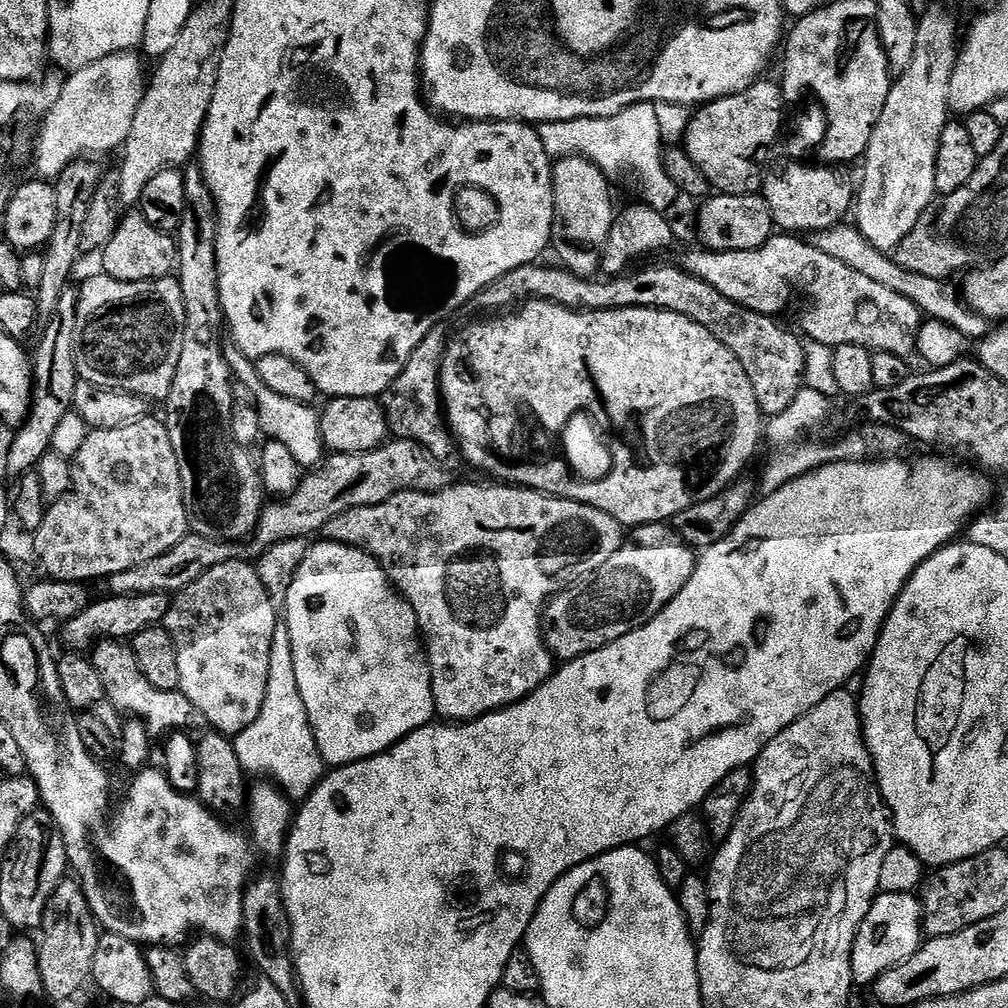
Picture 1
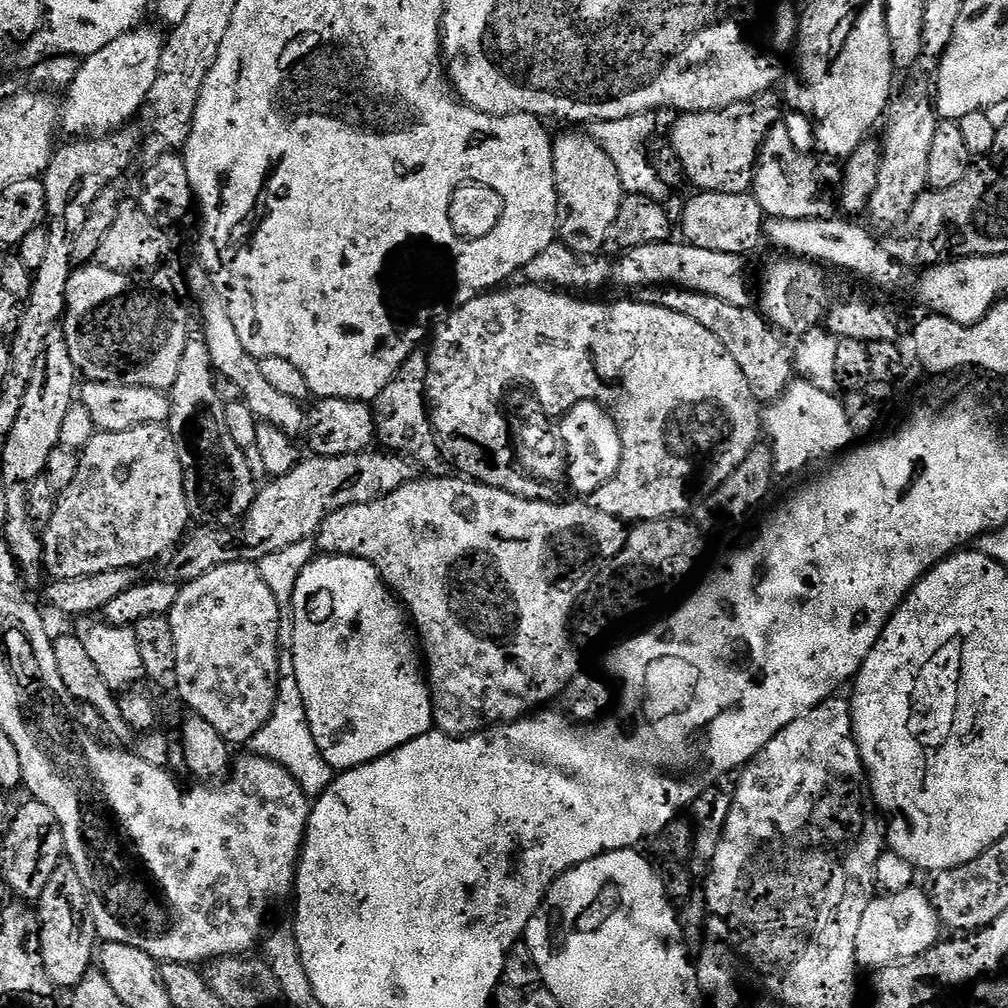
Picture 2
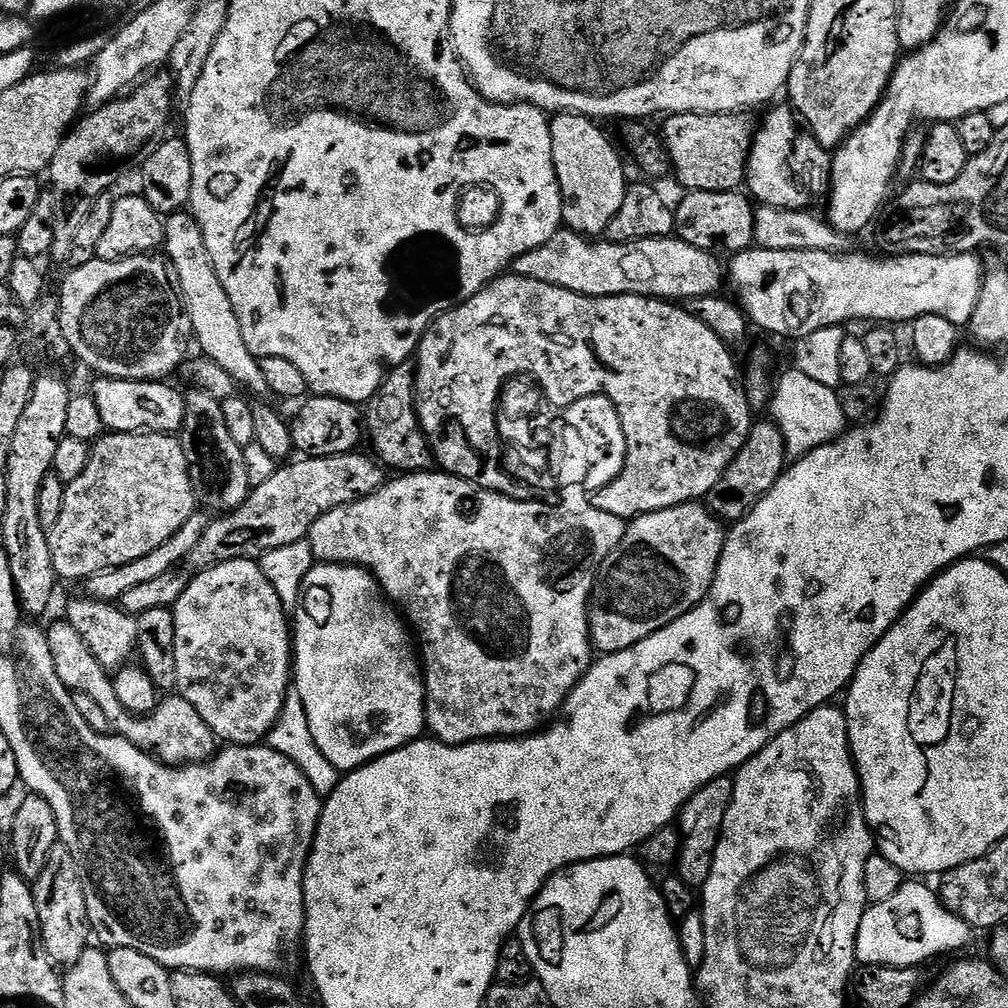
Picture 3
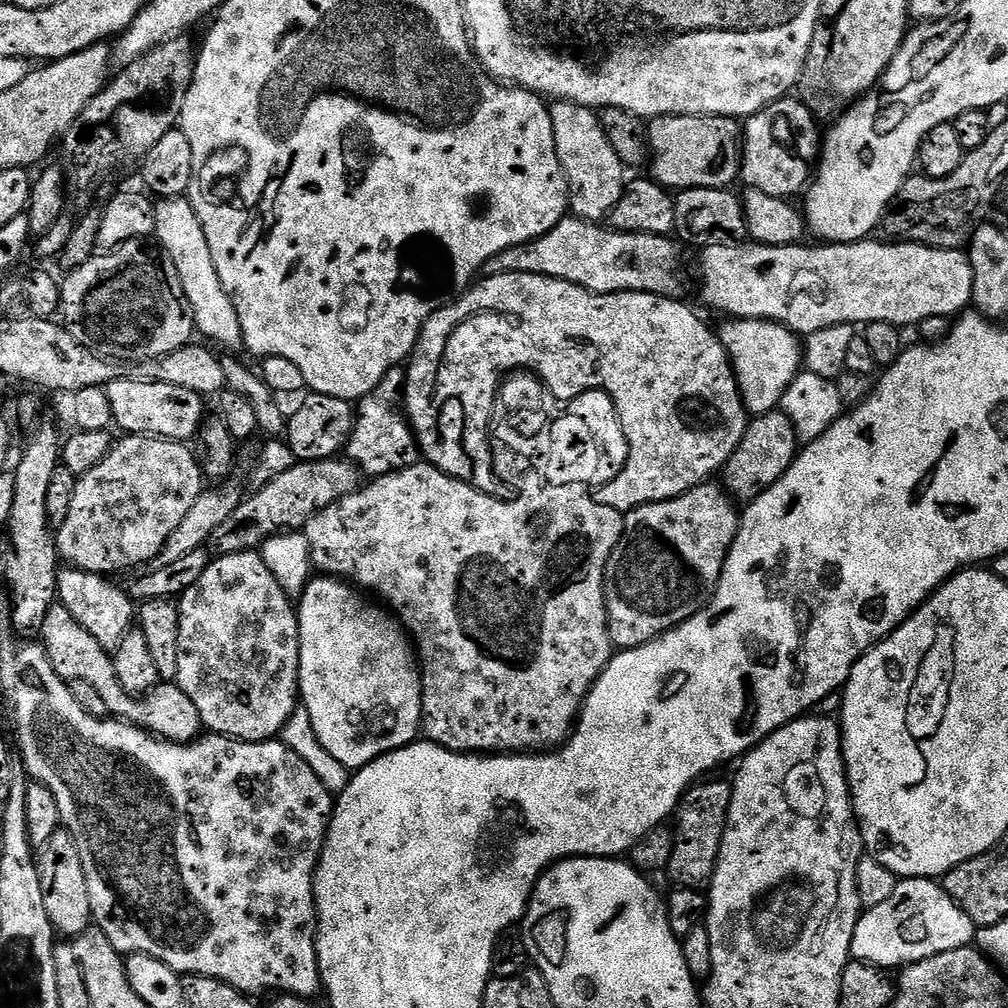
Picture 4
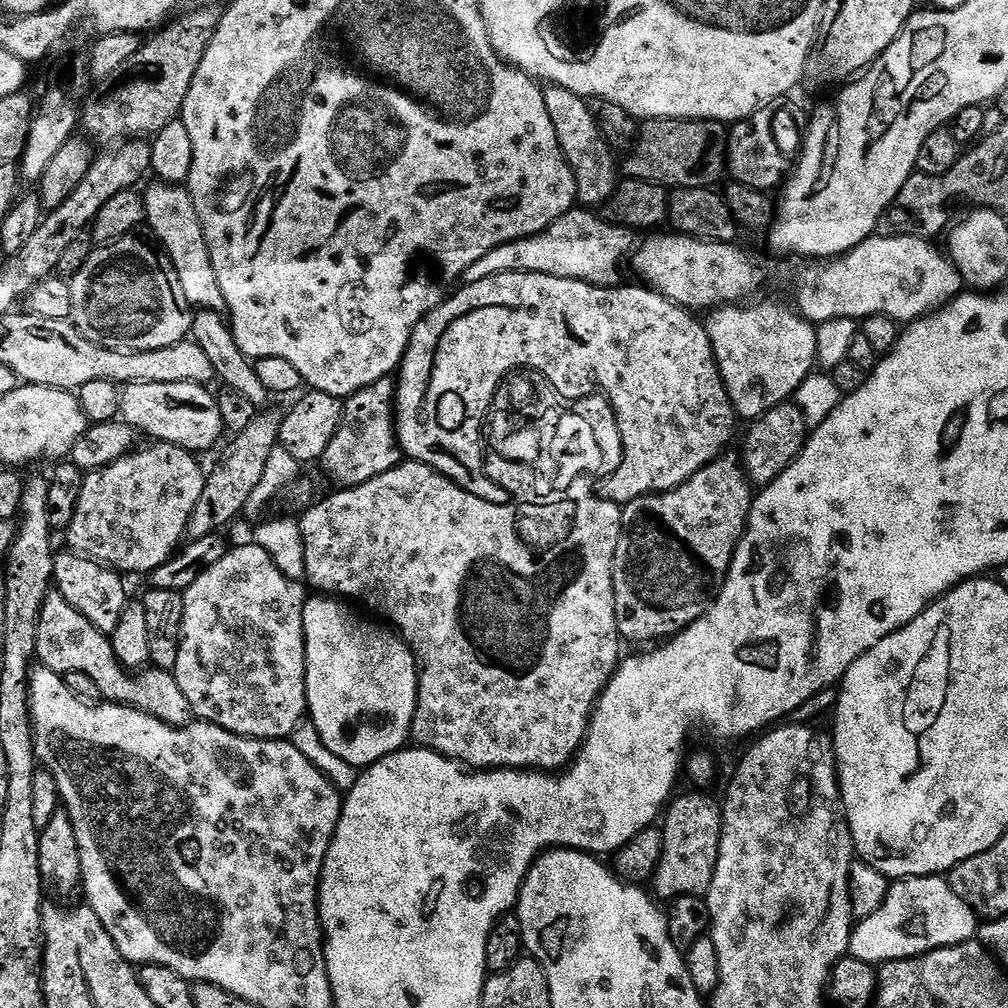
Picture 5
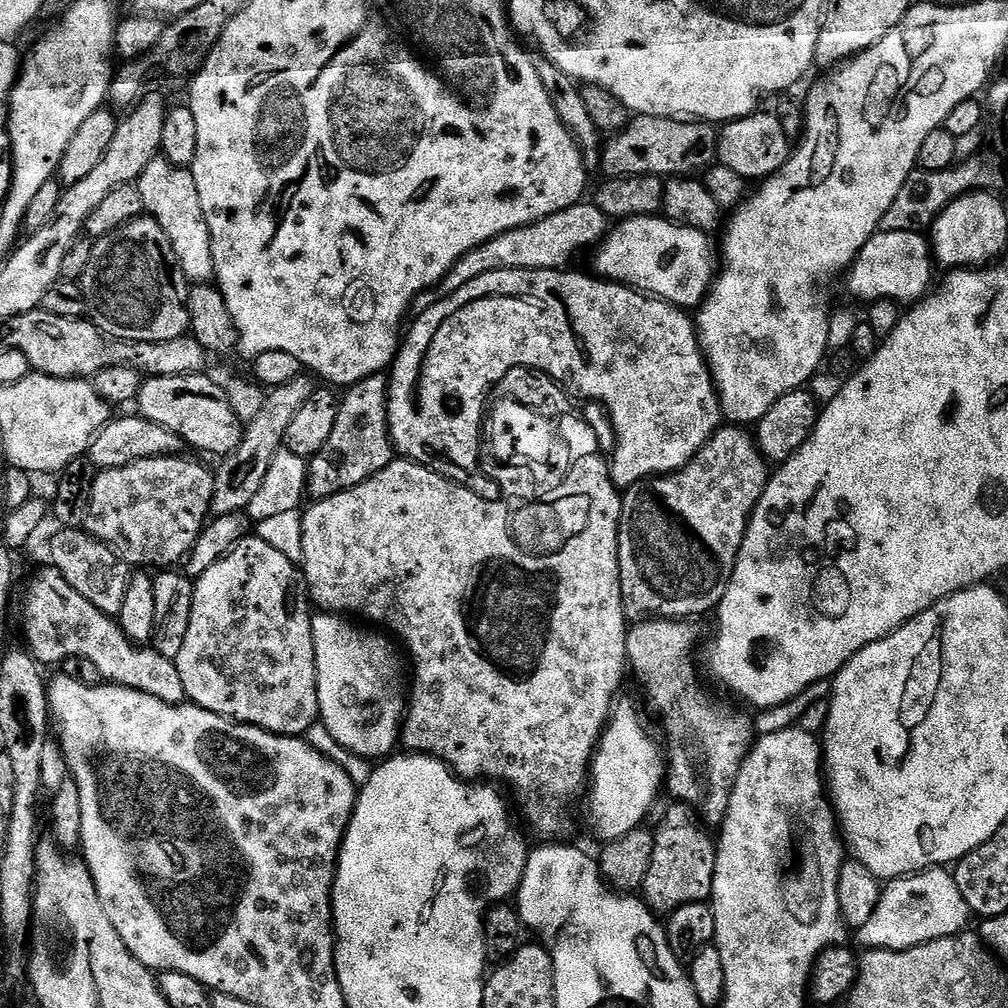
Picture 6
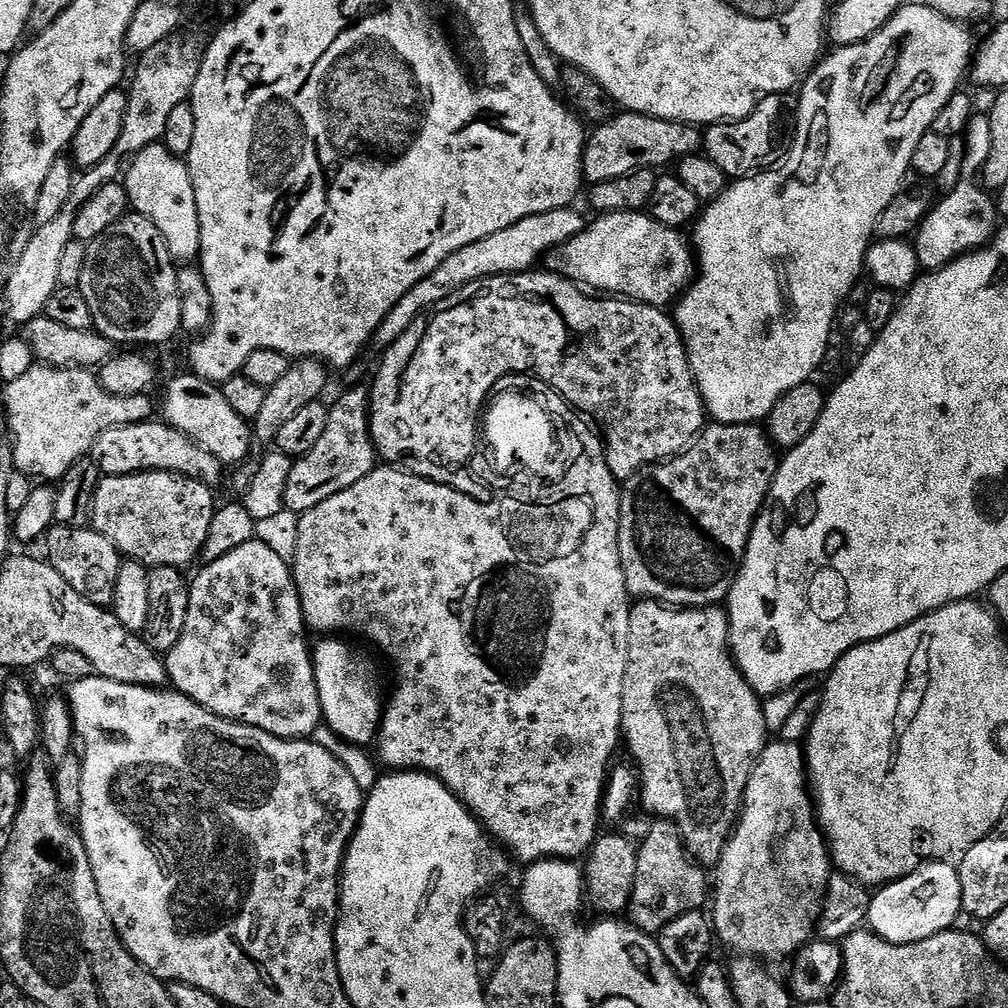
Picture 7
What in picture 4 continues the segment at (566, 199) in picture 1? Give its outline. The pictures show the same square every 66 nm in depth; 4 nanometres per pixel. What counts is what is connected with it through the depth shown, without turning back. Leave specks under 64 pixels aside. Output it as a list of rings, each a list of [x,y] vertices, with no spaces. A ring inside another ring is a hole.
[[[553,101],[549,112],[559,165],[567,179],[569,211],[582,220],[603,221],[624,193],[624,163],[607,141],[600,117],[593,109],[583,104]]]

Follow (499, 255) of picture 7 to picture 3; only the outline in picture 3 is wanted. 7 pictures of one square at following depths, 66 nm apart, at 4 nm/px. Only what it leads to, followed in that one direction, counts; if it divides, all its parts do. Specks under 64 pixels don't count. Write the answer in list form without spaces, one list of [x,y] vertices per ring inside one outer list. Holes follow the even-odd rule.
[[[561,230],[554,234],[554,238],[550,238],[550,242],[542,242],[542,246],[518,257],[510,272],[513,276],[534,278],[538,282],[546,282],[583,296],[647,296],[665,302],[687,302],[703,296],[715,296],[723,284],[725,287],[726,268],[716,260],[719,259],[713,253],[698,250],[698,246],[690,246],[690,242],[675,234],[619,244],[607,238],[589,238],[582,233]]]

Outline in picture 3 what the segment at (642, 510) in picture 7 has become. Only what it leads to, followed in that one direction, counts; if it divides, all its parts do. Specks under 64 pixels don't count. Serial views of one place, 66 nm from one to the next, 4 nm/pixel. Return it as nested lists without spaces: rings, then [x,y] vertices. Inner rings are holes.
[[[700,502],[679,504],[673,508],[667,508],[666,510],[647,512],[646,514],[635,516],[632,520],[627,521],[624,529],[624,537],[620,540],[619,546],[606,558],[606,562],[602,562],[600,571],[596,574],[596,585],[592,587],[592,598],[588,606],[588,634],[592,638],[593,649],[595,649],[597,653],[607,654],[632,648],[638,642],[650,638],[650,634],[654,634],[658,630],[670,626],[670,622],[682,618],[682,614],[694,610],[706,597],[708,597],[708,591],[712,589],[712,583],[716,577],[716,571],[718,570],[718,562],[722,558],[725,539],[725,525],[717,520],[716,517],[708,511],[707,507]]]

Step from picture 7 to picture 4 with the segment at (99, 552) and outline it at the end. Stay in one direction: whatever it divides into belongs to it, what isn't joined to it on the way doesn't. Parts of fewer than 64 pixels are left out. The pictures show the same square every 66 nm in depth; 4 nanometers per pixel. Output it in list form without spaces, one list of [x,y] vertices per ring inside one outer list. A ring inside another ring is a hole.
[[[65,567],[58,578],[56,591],[59,603],[98,642],[109,650],[115,650],[126,633],[134,627],[134,601],[127,591],[111,584],[107,575],[98,572],[84,572],[80,568]]]

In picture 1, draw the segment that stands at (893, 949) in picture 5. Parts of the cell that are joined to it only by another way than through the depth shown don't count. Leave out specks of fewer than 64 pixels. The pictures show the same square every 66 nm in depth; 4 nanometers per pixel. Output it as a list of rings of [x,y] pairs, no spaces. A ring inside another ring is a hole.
[[[880,892],[870,906],[870,914],[860,923],[852,947],[852,978],[857,985],[875,985],[886,970],[911,960],[922,943],[924,910],[911,892]]]

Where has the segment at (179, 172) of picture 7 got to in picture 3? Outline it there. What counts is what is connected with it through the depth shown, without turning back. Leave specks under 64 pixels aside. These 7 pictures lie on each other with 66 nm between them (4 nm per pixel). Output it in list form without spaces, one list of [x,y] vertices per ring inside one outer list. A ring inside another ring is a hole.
[[[191,211],[173,212],[164,220],[164,246],[163,251],[168,261],[178,270],[178,282],[180,283],[180,294],[184,302],[184,309],[188,311],[188,317],[192,323],[192,335],[195,343],[200,343],[199,350],[206,359],[212,359],[230,374],[230,378],[241,389],[249,388],[256,398],[264,398],[269,395],[266,386],[266,378],[262,375],[260,360],[246,346],[246,338],[242,338],[242,326],[238,322],[238,314],[234,314],[234,306],[230,306],[230,298],[218,282],[218,270],[214,270],[214,262],[210,262],[210,250],[206,250],[206,238],[198,226],[198,222],[192,216]]]

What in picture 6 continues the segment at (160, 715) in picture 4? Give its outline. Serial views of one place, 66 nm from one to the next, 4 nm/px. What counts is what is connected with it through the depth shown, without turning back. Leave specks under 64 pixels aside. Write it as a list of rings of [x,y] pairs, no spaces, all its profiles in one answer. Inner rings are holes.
[[[45,566],[28,584],[28,593],[24,596],[24,640],[23,643],[28,651],[41,666],[48,666],[48,664],[60,666],[70,658],[85,659],[86,662],[92,662],[98,668],[98,674],[109,684],[120,684],[123,688],[133,688],[167,704],[185,703],[182,678],[178,675],[175,660],[162,658],[162,654],[158,654],[150,646],[133,644],[126,638],[119,623],[113,617],[99,612],[90,602],[86,602],[86,598],[82,598],[82,594],[78,594],[78,590],[74,590],[66,582],[66,578],[62,578],[57,568]]]

